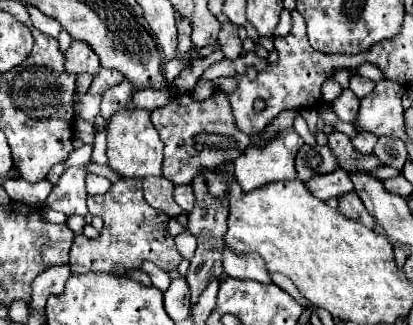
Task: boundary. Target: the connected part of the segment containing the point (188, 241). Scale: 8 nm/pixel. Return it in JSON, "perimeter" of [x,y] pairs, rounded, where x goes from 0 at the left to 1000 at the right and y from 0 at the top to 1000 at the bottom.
{"perimeter":[[[446,708],[441,720],[431,720],[421,732],[421,745],[426,745],[426,763],[436,763],[436,782],[446,788],[446,797],[460,800],[470,788],[475,732],[465,720],[455,720],[455,708]]]}

